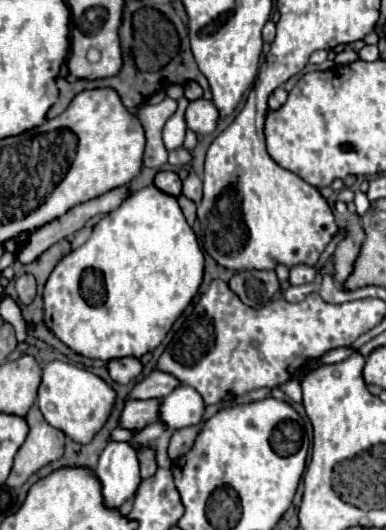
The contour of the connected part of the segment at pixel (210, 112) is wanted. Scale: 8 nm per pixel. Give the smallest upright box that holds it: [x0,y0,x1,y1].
[184,98,220,134]

